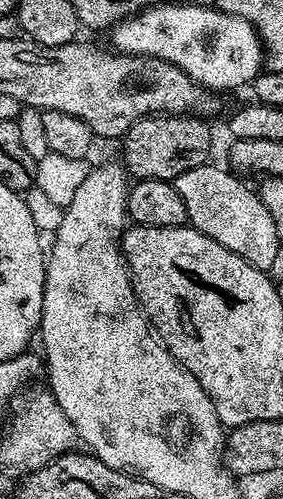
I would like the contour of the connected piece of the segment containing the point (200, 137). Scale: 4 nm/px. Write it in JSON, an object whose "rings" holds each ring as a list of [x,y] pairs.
{"rings":[[[152,114],[144,116],[122,137],[122,167],[135,180],[174,181],[185,170],[208,163],[211,152],[211,128],[206,119],[195,114]]]}

